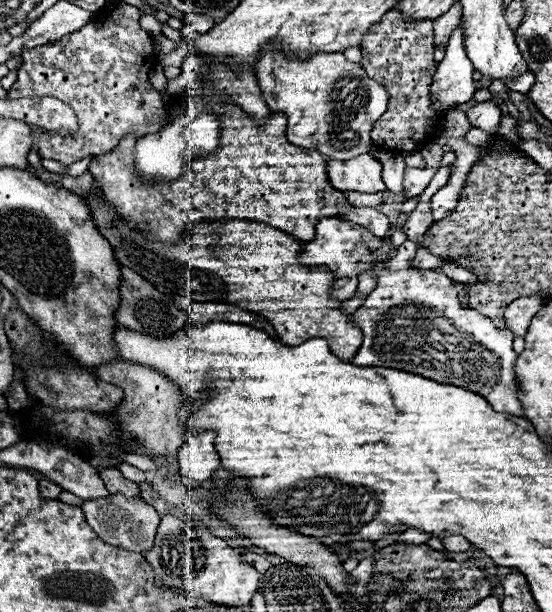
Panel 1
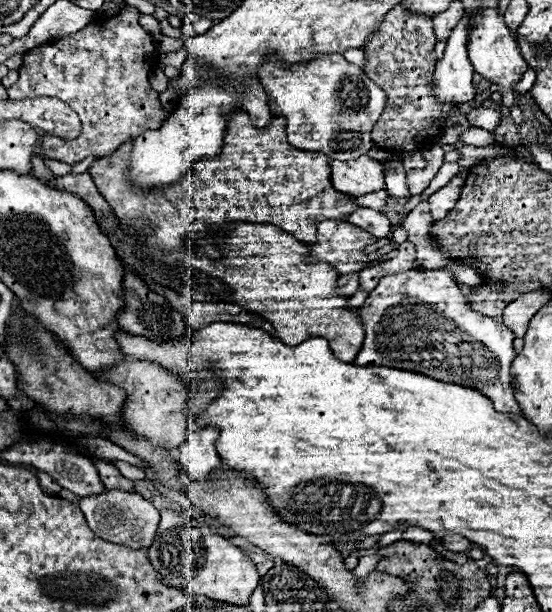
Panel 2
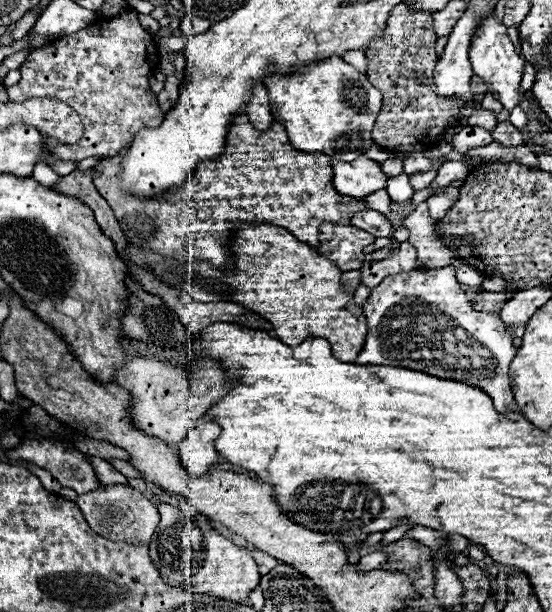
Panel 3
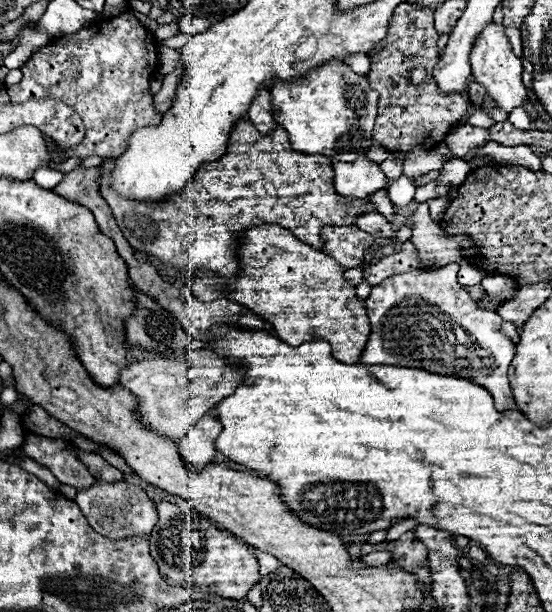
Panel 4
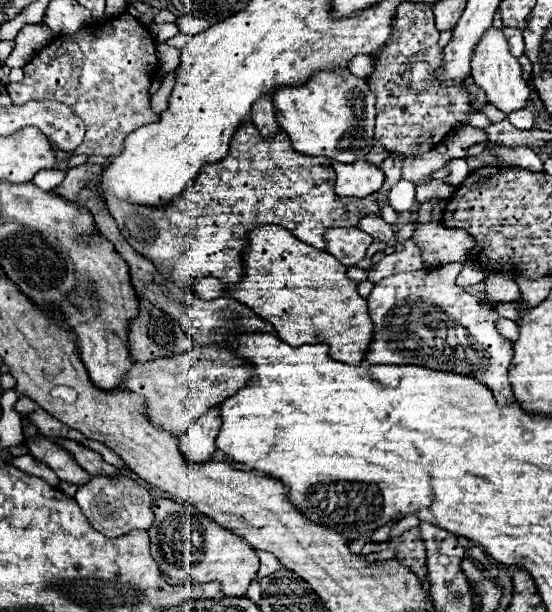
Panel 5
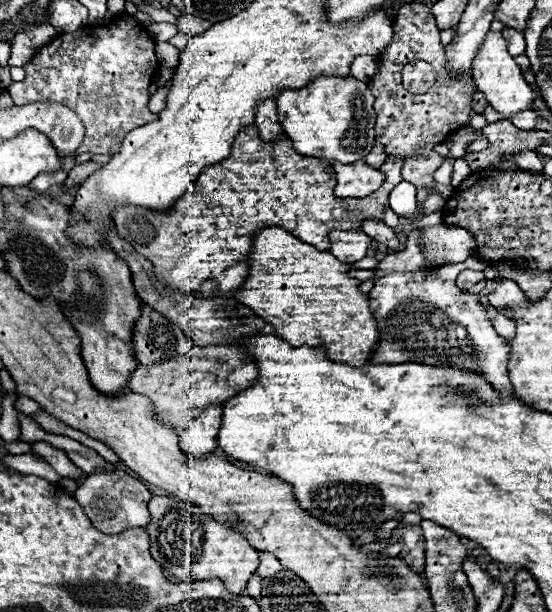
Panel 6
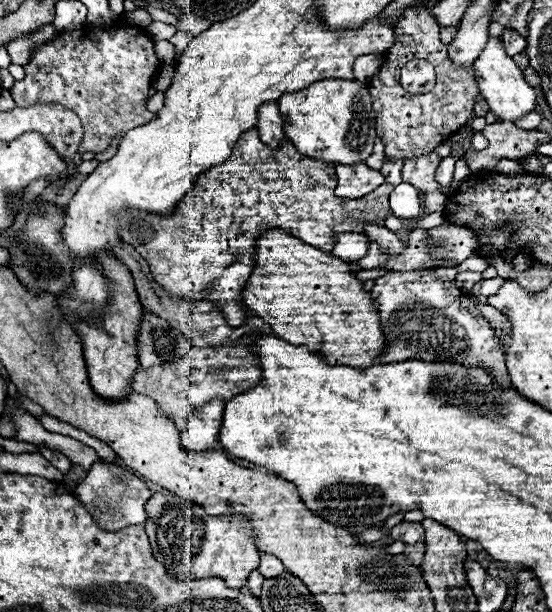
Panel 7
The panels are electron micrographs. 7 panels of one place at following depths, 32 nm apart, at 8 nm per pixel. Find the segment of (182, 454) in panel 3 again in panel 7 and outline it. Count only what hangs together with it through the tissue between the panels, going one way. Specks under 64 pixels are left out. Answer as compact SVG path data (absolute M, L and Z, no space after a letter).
M212 400L198 408L188 426L180 433L180 444L186 448L186 452L206 452L216 448L218 430L222 426L222 412L222 400Z

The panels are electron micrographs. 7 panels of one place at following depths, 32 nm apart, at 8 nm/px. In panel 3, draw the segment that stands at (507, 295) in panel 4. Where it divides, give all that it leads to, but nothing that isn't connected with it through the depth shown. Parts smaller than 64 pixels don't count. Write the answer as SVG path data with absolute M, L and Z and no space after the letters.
M486 277L482 283L482 288L491 292L504 292L508 283L502 278L488 278Z

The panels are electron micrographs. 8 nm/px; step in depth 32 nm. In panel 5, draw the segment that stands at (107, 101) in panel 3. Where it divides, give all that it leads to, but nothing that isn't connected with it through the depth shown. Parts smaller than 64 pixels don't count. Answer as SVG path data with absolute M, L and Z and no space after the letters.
M124 12L108 22L82 28L74 34L58 36L48 46L38 50L22 68L24 80L8 84L8 94L14 104L28 100L58 100L84 120L84 142L72 150L72 156L118 156L124 140L140 126L154 124L160 114L150 108L150 78L158 70L156 42L132 14Z

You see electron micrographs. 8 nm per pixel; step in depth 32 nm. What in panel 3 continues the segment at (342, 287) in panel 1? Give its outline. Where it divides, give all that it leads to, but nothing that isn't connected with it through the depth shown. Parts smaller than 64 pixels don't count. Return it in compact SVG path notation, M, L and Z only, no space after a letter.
M360 270L344 272L344 274L342 274L342 284L344 284L344 290L346 290L346 292L354 292L354 290L360 286Z

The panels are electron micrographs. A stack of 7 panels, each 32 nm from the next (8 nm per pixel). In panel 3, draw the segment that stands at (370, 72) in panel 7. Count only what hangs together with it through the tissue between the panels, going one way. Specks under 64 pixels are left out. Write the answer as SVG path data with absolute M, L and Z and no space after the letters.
M352 50L352 52L346 52L343 59L346 60L348 64L354 64L354 68L360 68L360 72L366 72L366 64L368 64L368 60L366 60L364 52Z

